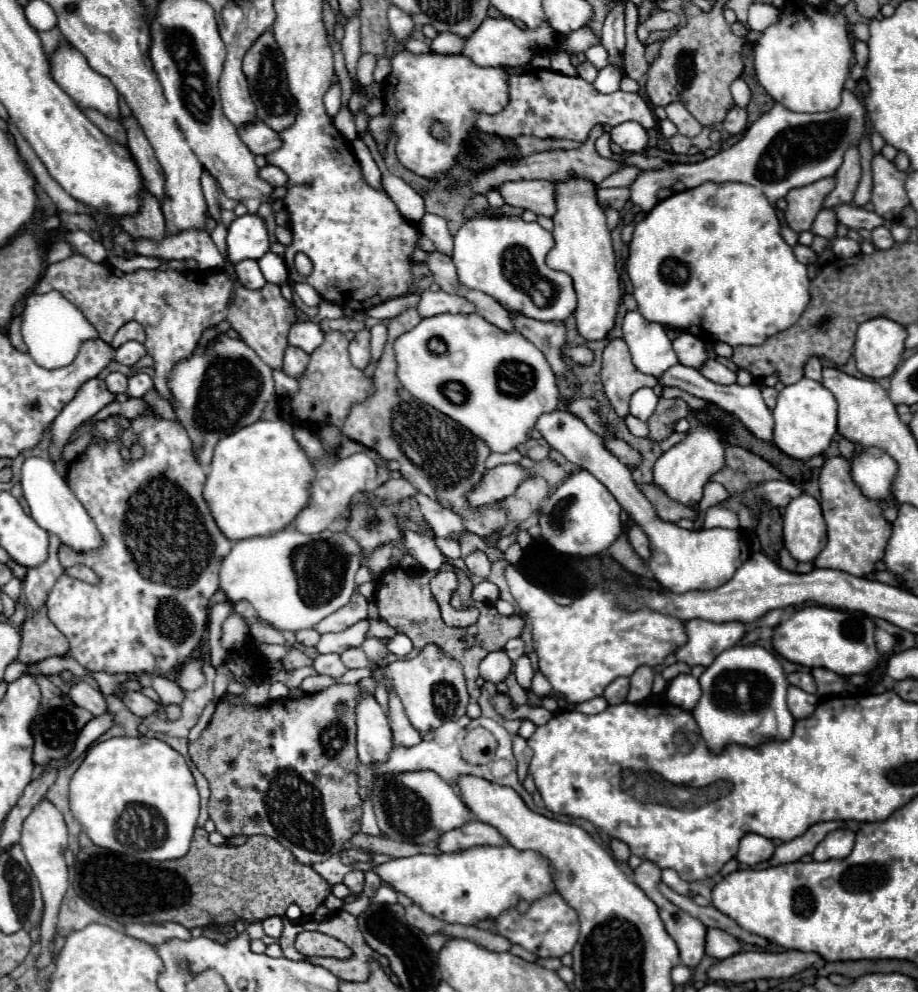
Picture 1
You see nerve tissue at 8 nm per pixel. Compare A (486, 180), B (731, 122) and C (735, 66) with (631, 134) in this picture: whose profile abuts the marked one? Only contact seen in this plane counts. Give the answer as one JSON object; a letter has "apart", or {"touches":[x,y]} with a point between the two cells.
{"A":{"touches":[635,152]},"B":"apart","C":"apart"}

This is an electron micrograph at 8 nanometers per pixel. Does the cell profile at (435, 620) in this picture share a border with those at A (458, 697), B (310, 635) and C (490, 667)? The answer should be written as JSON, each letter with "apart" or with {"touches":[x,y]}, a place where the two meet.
{"A":{"touches":[452,658]},"B":"apart","C":{"touches":[484,657]}}

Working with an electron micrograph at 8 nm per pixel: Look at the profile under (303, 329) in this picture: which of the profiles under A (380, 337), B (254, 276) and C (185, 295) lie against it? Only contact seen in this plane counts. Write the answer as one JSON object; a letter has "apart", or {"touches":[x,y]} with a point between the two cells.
{"A":"apart","B":"apart","C":{"touches":[288,331]}}

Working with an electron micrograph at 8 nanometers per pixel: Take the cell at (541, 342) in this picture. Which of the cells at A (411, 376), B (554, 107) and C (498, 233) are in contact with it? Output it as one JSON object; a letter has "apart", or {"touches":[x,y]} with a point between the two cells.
{"A":{"touches":[538,350]},"B":"apart","C":{"touches":[536,318]}}

